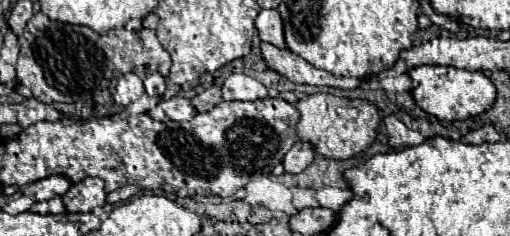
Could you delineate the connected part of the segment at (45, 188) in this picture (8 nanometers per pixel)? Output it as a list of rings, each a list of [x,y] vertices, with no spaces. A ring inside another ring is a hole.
[[[52,174],[50,178],[42,178],[38,182],[32,182],[22,188],[26,196],[30,196],[34,202],[50,200],[54,196],[64,196],[70,190],[72,182],[68,178],[62,178],[62,174]]]

